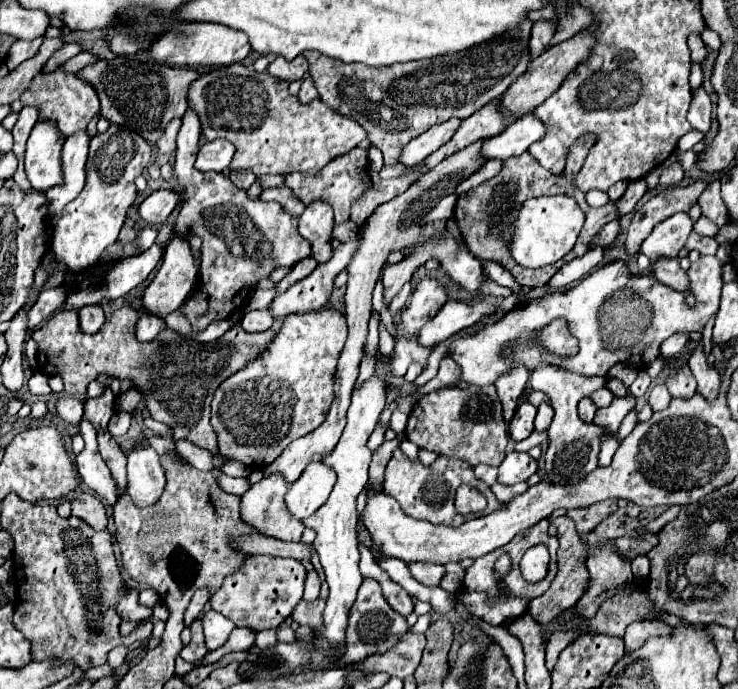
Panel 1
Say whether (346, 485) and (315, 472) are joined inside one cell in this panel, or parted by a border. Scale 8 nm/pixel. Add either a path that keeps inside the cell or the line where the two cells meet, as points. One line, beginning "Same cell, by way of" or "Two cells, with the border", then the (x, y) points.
Two cells, with the border (302, 520), (310, 517), (312, 513), (315, 513), (326, 503), (337, 481), (334, 469), (329, 468), (329, 465), (323, 462)

